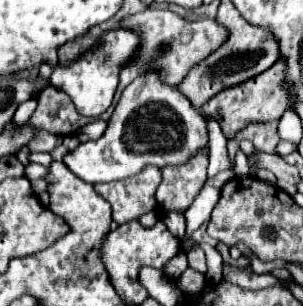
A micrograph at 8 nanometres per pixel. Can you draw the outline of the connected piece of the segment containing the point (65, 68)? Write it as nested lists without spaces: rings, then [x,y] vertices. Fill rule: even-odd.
[[[124,29],[122,33],[114,33],[114,37],[110,37],[110,41],[106,41],[106,45],[102,45],[102,49],[98,49],[98,53],[88,51],[80,59],[76,59],[72,65],[60,63],[58,69],[54,69],[54,73],[50,77],[50,85],[64,91],[74,101],[78,113],[82,113],[86,117],[98,117],[110,107],[112,97],[120,83],[120,71],[124,69],[122,66],[132,61],[132,57],[140,49],[140,43],[142,43],[142,39],[134,31]],[[116,65],[121,65],[121,67],[116,69]]]

